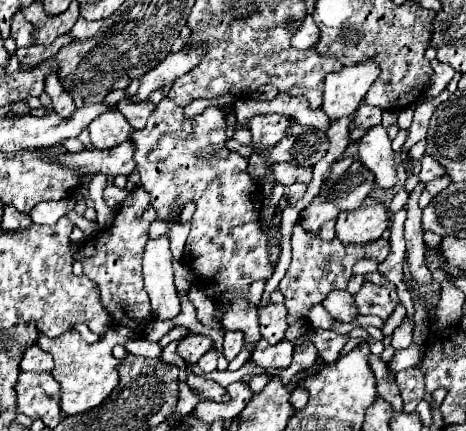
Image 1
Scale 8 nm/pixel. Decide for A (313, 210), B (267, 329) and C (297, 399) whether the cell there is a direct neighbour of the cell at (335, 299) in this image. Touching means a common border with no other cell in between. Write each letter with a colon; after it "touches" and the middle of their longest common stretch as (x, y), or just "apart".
A: apart
B: apart
C: apart

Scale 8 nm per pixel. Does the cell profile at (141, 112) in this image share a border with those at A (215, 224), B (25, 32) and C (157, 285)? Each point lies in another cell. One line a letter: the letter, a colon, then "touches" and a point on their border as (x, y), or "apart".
A: touches (146, 121)
B: apart
C: apart

